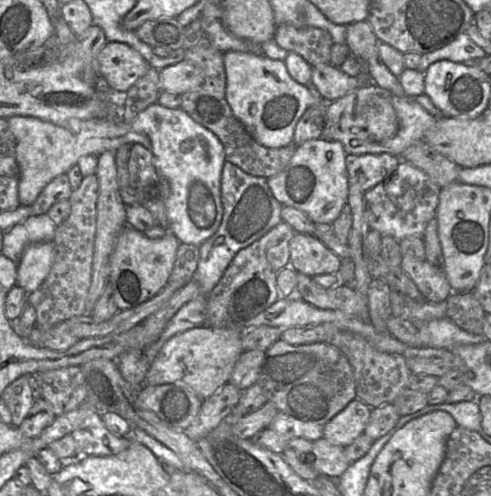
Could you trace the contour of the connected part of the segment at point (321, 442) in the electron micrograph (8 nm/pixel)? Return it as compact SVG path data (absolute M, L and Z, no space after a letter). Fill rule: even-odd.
M324 438L314 441L312 453L304 454L302 460L312 465L319 475L330 477L332 480L338 480L351 464L345 455L345 447L332 445Z

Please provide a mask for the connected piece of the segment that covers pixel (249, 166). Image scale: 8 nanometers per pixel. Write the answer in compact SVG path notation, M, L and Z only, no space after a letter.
M203 40L195 46L185 48L184 59L201 68L204 82L198 89L181 95L181 108L194 121L212 131L219 138L224 147L225 159L253 176L268 178L283 171L295 153L296 145L291 143L280 148L265 147L259 144L235 117L225 95L226 71L223 52Z

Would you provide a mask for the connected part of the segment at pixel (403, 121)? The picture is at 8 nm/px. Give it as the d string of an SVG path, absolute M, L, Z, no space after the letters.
M371 81L327 104L322 137L340 142L346 154L388 153L401 158L408 146L424 139L435 119L413 97L394 95Z

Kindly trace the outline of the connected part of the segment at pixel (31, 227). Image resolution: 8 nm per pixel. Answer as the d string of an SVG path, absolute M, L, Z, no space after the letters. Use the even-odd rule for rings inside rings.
M45 214L31 215L4 232L1 253L18 263L25 248L32 243L52 241L57 225Z

